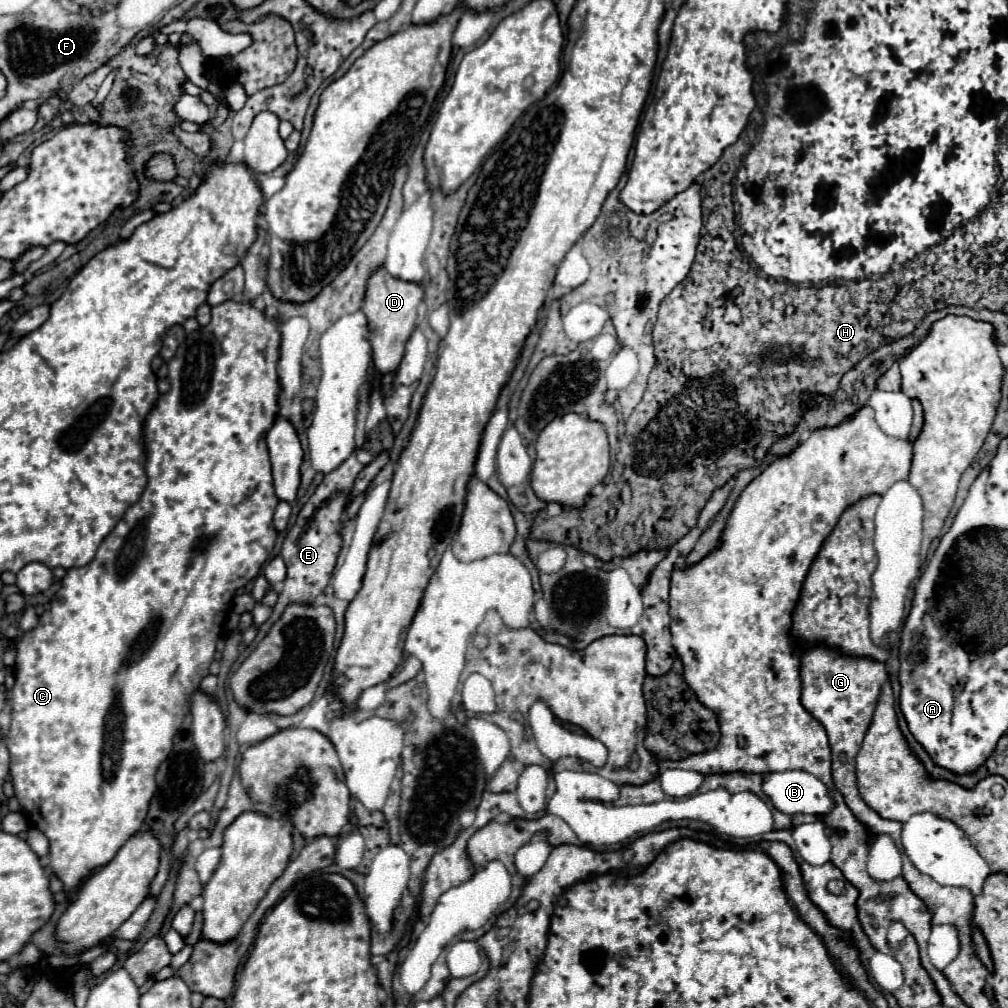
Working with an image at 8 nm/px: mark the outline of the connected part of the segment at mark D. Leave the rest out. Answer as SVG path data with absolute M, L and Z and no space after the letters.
M377 267L373 275L367 279L367 293L363 303L363 313L369 319L369 341L373 347L373 363L379 373L395 371L403 359L405 343L415 329L417 323L417 307L425 295L421 283L403 281L385 271L385 267Z

